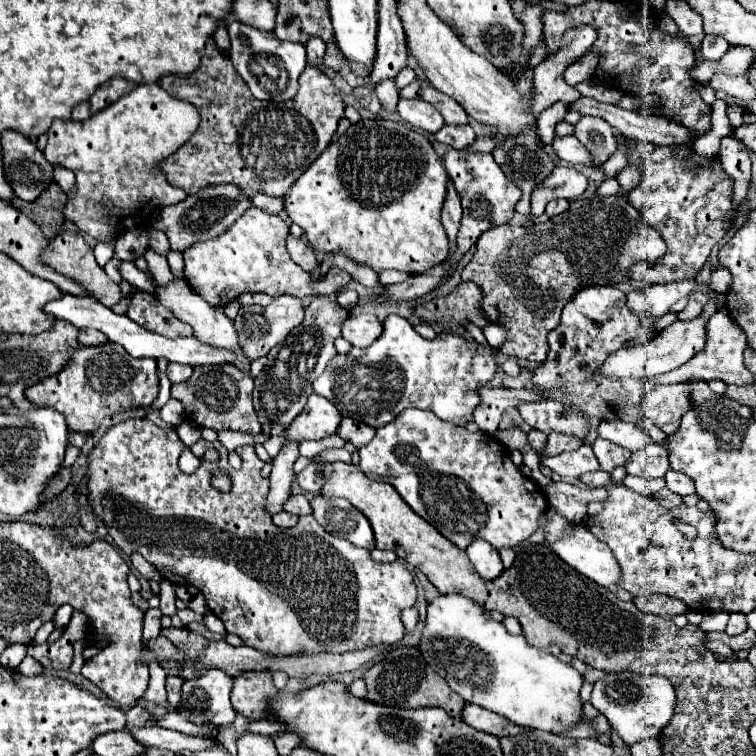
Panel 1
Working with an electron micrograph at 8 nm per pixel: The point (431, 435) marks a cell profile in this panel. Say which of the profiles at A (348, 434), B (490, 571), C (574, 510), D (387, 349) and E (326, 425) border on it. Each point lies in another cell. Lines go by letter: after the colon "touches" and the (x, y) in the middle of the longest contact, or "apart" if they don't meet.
A: touches (368, 442)
B: touches (484, 540)
C: touches (546, 496)
D: touches (424, 410)
E: apart

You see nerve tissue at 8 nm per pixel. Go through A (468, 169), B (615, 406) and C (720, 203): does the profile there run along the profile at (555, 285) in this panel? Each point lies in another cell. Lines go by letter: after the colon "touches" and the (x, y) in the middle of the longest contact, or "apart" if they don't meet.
A: touches (488, 229)
B: touches (562, 311)
C: touches (652, 228)

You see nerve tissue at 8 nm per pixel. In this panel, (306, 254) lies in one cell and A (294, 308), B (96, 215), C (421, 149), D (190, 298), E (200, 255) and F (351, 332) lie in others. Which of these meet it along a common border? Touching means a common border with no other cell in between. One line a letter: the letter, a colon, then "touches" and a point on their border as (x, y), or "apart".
A: apart
B: apart
C: touches (309, 243)
D: apart
E: touches (292, 258)
F: apart

